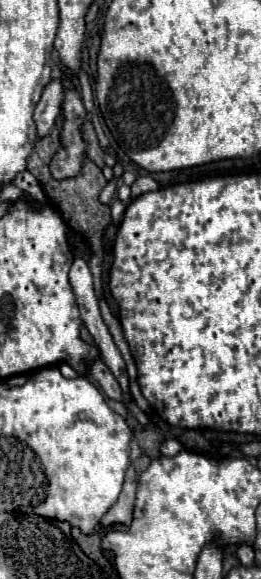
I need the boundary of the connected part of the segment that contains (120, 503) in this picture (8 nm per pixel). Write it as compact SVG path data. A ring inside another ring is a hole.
M123 486L121 496L117 500L117 504L101 518L103 526L109 524L131 524L133 520L133 504L135 504L135 486Z

